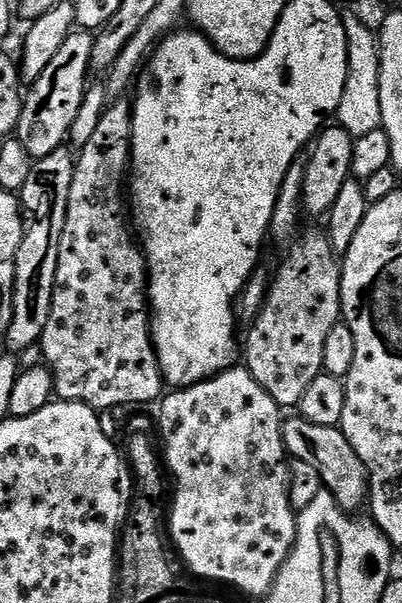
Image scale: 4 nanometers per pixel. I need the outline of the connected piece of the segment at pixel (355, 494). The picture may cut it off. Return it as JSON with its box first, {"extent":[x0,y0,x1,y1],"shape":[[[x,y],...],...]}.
{"extent":[282,417,370,513],"shape":[[[301,417],[287,418],[282,424],[282,436],[286,446],[286,454],[291,460],[308,461],[316,473],[320,473],[322,486],[334,494],[334,500],[348,513],[363,510],[370,494],[370,478],[366,472],[364,461],[356,457],[356,449],[348,445],[348,437],[344,437],[341,426],[312,425],[312,421]]]}

